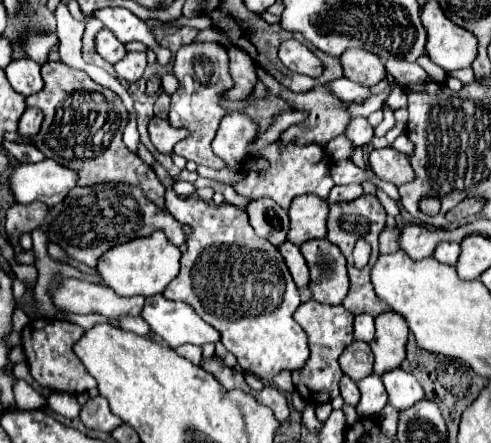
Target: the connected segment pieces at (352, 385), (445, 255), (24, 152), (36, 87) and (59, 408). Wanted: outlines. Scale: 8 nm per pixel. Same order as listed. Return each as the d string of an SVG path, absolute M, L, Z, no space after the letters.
M344 376L342 382L340 382L340 396L344 398L346 404L350 406L356 406L358 400L360 400L360 390L356 386L356 382L350 378L350 376Z
M440 242L432 254L438 262L444 262L444 264L450 264L454 266L458 256L460 256L460 244L458 242Z
M4 142L2 148L16 158L18 162L40 162L44 160L44 154L38 152L38 148L30 146L30 144L14 144L14 142Z
M22 58L22 60L12 60L6 68L4 68L6 76L8 76L8 82L10 86L24 94L24 96L30 96L30 94L36 94L40 92L40 88L44 88L44 80L40 76L40 66L30 60L30 58Z
M52 392L48 398L48 406L66 418L76 418L80 412L80 404L78 404L76 396L66 394L66 392Z

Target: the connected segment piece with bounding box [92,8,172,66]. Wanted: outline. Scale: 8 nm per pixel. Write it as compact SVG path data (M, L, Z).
M102 8L102 10L94 10L92 16L98 18L106 28L112 28L112 32L122 42L132 42L132 40L144 42L150 50L155 52L157 61L162 66L170 62L172 57L170 50L162 48L156 42L152 30L146 26L146 22L140 20L140 18L136 18L126 8Z

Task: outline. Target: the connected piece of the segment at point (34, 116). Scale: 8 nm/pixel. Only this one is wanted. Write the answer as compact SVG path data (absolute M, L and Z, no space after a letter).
M26 108L26 112L22 114L20 122L18 122L18 132L24 136L34 136L36 130L40 130L42 124L42 112L40 108Z

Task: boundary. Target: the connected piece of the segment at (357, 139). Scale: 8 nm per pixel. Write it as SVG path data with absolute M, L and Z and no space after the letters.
M358 116L358 118L350 120L344 134L354 142L354 146L364 146L364 144L368 144L372 140L372 126L368 124L366 118Z

